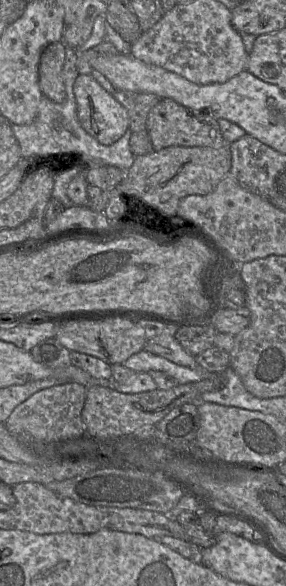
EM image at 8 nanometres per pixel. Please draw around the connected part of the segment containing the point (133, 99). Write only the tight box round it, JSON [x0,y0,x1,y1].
[114,90,161,132]

